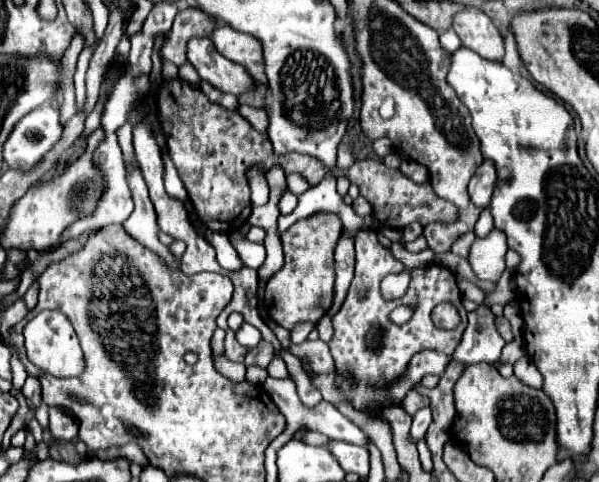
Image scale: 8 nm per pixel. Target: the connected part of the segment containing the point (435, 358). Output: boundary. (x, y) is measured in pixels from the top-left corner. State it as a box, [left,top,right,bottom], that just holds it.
[391,352,451,402]

